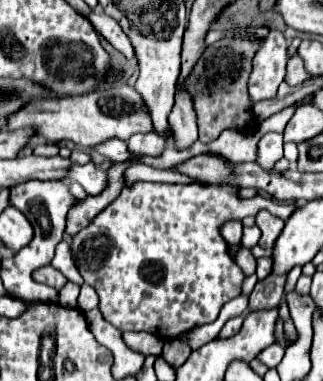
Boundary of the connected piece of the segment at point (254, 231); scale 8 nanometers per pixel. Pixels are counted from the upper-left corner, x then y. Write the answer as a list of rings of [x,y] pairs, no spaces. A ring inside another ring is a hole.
[[[256,225],[254,227],[246,227],[244,233],[242,233],[242,243],[240,245],[252,249],[258,243],[258,239],[260,239],[260,229]]]

